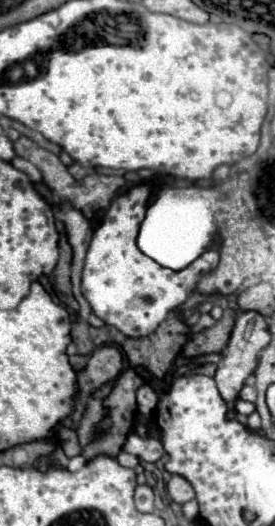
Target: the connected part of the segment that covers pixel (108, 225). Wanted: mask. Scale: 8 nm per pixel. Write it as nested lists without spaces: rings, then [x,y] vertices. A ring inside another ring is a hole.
[[[149,185],[133,187],[129,193],[119,195],[103,217],[103,223],[93,233],[91,247],[87,251],[82,273],[83,297],[89,301],[93,313],[107,325],[117,327],[127,337],[145,337],[153,333],[167,315],[177,309],[189,293],[195,289],[197,279],[209,273],[219,263],[217,251],[203,253],[195,263],[183,271],[171,271],[145,257],[137,245],[137,231],[145,217],[147,199],[151,195]]]

